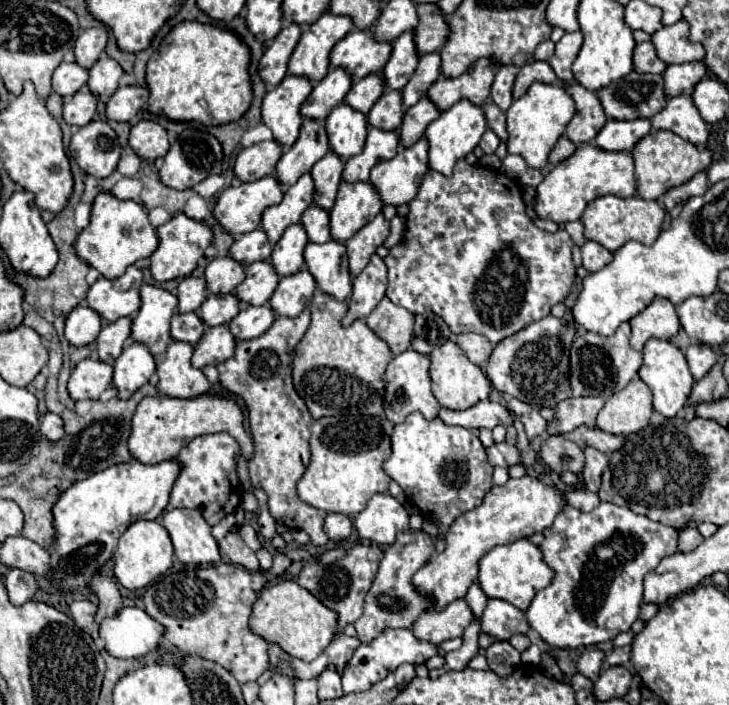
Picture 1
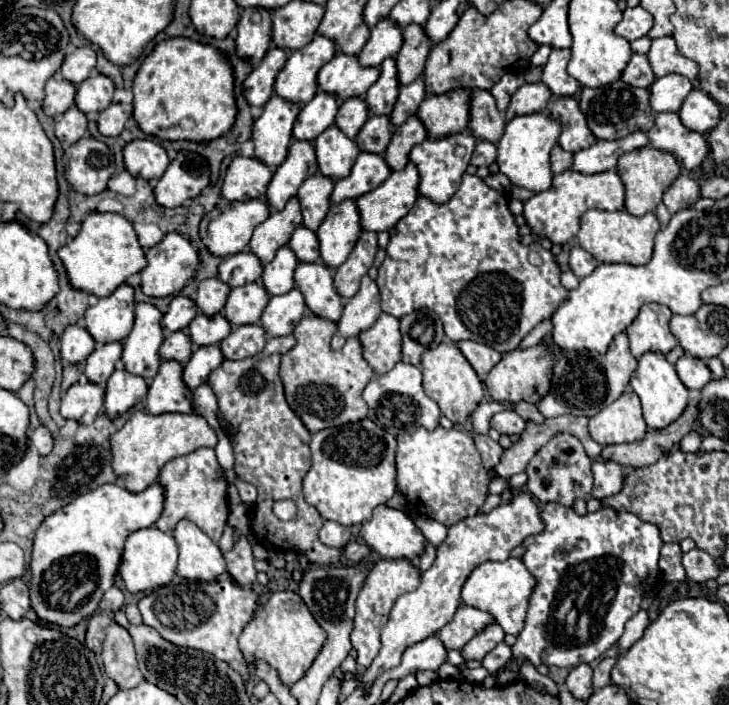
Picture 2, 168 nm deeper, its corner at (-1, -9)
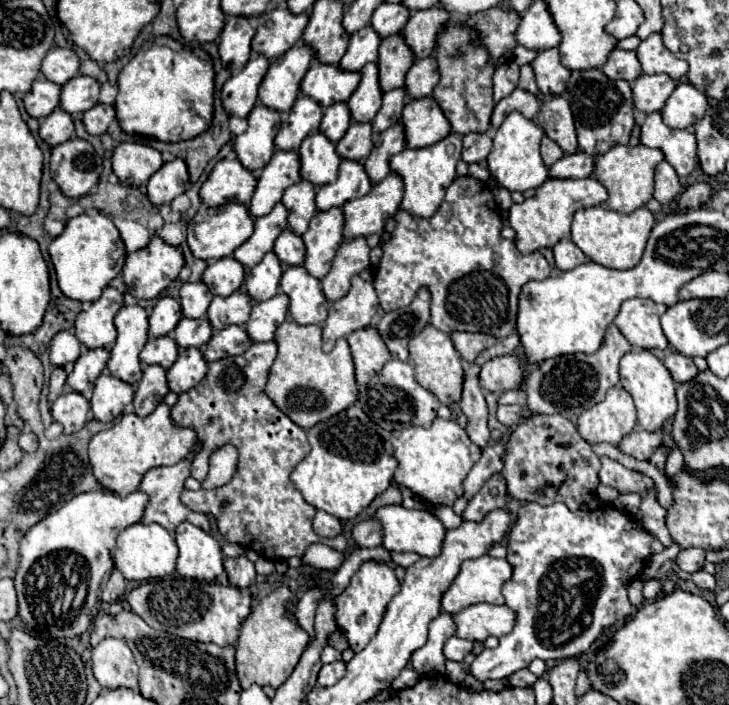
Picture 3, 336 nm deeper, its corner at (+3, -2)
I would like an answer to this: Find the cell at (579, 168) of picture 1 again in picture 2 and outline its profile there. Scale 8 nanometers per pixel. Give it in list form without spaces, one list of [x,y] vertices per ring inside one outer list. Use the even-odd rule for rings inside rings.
[[[564,171],[554,175],[552,187],[548,191],[536,193],[532,199],[524,203],[524,219],[534,237],[546,237],[554,245],[570,243],[578,233],[580,217],[588,209],[604,209],[618,211],[624,207],[624,185],[616,171],[604,171],[596,175],[582,175],[576,171]]]

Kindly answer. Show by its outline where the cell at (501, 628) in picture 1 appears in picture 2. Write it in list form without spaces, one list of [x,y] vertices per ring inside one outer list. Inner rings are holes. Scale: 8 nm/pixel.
[[[492,623],[488,625],[482,633],[478,633],[474,639],[470,639],[462,649],[460,649],[460,655],[464,657],[464,661],[470,661],[470,659],[478,659],[482,661],[482,657],[492,651],[498,643],[504,641],[504,631],[498,623]]]

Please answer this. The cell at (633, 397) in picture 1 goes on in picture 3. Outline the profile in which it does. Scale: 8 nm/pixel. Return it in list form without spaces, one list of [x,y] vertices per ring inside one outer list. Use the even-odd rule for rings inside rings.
[[[614,386],[600,404],[580,414],[576,426],[588,444],[608,442],[616,446],[636,426],[634,400],[622,386]]]

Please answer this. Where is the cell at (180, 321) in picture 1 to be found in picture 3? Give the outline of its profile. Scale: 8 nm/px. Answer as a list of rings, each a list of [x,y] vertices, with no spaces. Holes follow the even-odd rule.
[[[152,336],[148,338],[144,350],[140,352],[140,360],[144,364],[160,364],[170,368],[178,356],[178,344],[170,336]]]

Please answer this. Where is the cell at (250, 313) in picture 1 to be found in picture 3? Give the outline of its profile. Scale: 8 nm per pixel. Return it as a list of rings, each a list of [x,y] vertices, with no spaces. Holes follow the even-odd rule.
[[[228,326],[222,328],[220,332],[214,332],[210,342],[206,344],[204,350],[204,358],[208,362],[212,360],[220,360],[226,356],[238,356],[242,352],[246,352],[250,348],[252,340],[248,336],[248,332],[244,330],[244,326]]]

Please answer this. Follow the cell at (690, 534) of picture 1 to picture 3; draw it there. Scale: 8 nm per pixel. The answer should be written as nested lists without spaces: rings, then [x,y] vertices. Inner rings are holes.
[[[686,548],[686,550],[680,550],[678,558],[676,558],[676,564],[688,572],[688,574],[694,574],[698,570],[704,568],[704,550],[702,548]]]

